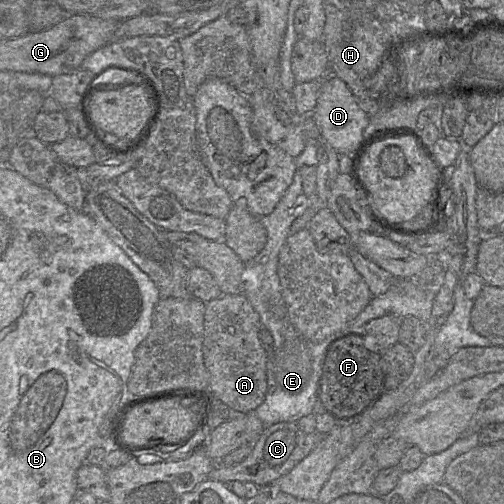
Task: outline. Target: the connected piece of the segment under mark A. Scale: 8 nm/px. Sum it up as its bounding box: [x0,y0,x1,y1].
[202,294,266,412]

